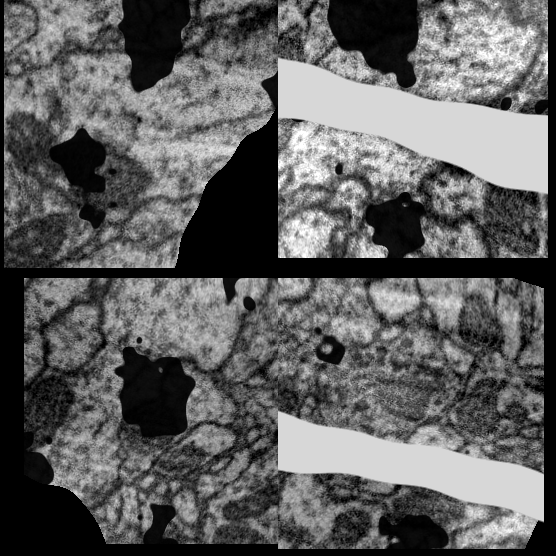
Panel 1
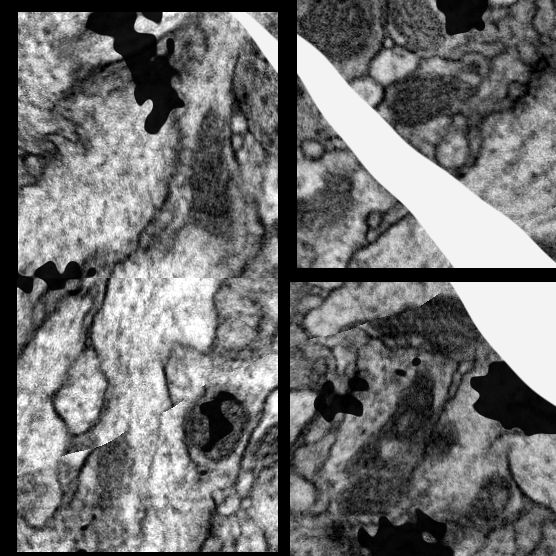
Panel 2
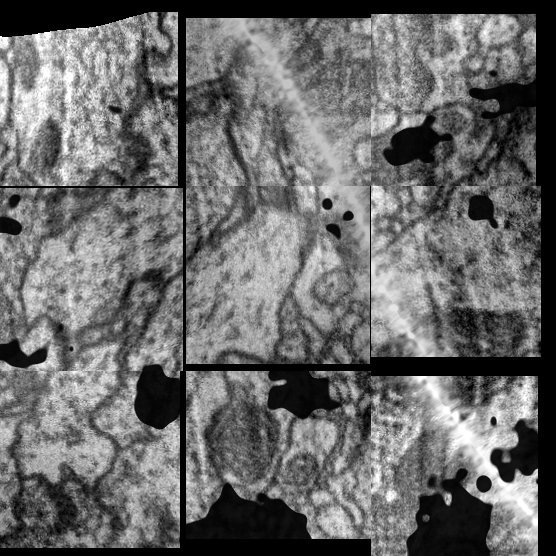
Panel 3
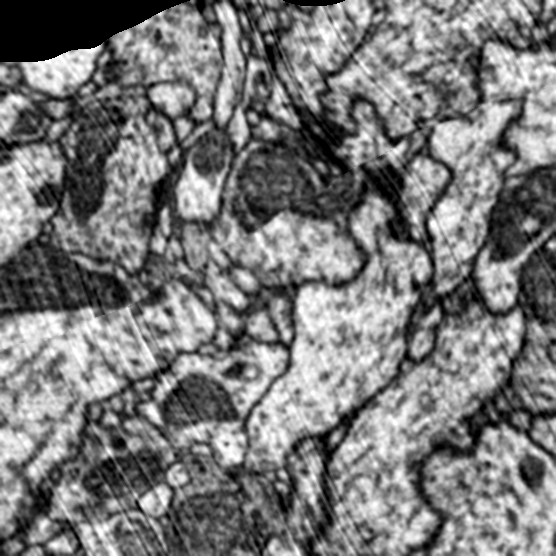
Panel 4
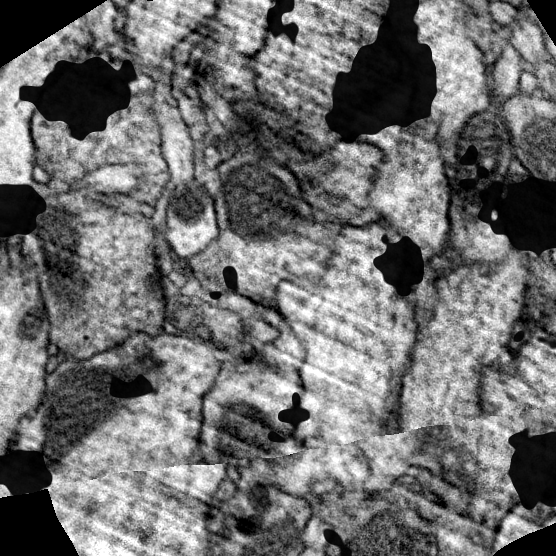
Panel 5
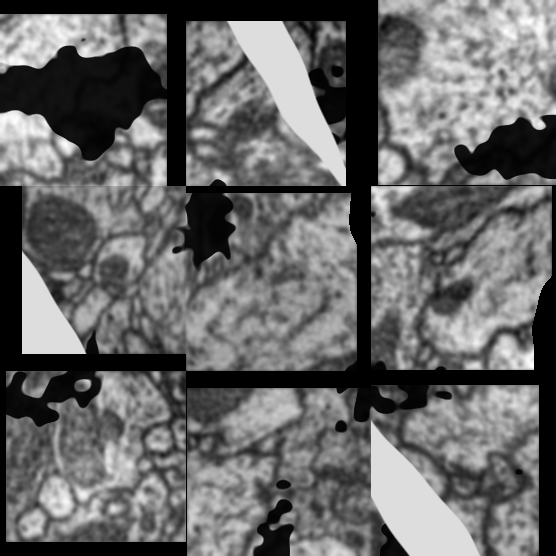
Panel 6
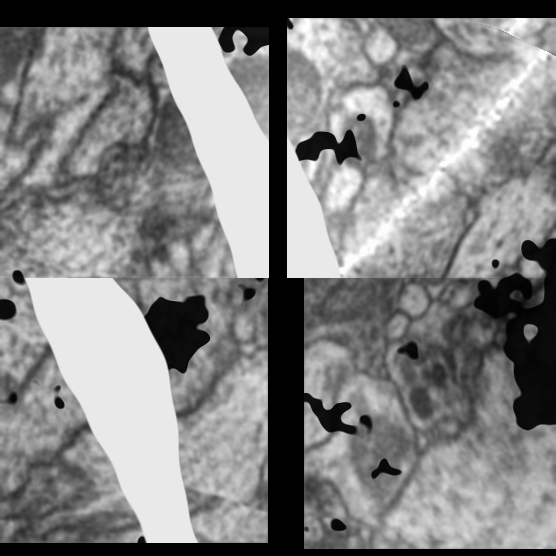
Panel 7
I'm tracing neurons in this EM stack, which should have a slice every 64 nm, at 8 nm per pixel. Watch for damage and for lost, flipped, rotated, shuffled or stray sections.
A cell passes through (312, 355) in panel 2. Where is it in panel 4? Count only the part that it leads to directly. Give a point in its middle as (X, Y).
(242, 276)

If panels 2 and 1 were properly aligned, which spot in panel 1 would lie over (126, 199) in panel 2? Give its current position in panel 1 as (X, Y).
(452, 96)

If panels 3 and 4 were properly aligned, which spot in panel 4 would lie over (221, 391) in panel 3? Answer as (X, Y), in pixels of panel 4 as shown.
(352, 219)

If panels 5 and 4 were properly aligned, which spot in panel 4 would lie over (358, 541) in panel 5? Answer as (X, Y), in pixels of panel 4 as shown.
(201, 499)

